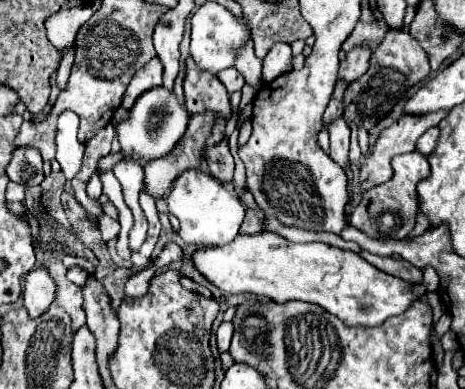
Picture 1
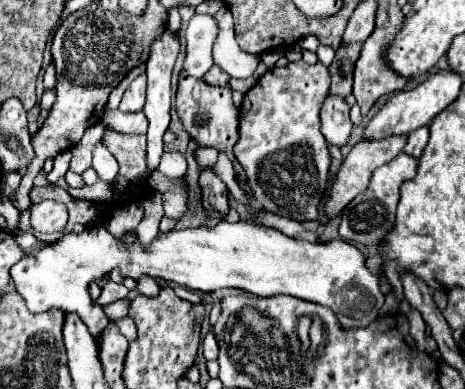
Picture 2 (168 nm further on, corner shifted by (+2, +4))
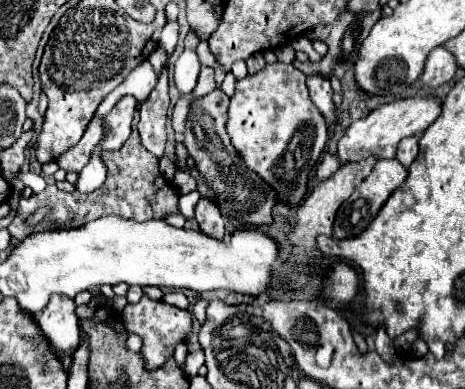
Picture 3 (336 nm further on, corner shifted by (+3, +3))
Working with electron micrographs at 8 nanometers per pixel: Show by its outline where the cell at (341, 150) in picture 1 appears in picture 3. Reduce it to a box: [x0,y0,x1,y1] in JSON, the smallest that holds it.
[308,76,336,124]

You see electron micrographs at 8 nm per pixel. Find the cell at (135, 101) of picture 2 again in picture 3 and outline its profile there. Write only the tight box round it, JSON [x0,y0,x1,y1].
[102,96,138,150]

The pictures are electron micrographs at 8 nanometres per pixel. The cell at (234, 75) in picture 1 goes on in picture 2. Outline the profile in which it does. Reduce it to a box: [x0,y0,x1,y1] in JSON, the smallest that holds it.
[203,65,229,87]

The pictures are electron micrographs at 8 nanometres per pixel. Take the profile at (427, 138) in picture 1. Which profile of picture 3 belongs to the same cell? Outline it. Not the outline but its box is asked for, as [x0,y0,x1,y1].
[396,136,418,166]

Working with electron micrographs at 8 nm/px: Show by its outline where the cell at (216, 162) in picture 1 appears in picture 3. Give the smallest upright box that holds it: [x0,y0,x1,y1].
[196,198,224,238]

